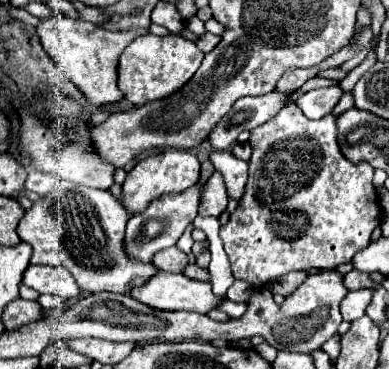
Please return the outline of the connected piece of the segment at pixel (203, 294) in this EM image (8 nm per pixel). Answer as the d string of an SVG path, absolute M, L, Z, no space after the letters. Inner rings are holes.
M157 271L141 287L129 291L129 297L161 311L195 311L209 313L221 297L213 295L211 283L193 281L183 273Z

